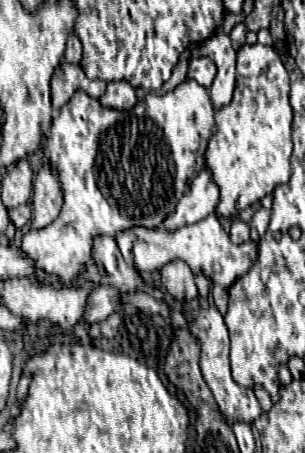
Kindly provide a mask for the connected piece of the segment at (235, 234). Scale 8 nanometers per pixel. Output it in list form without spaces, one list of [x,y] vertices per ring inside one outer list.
[[[234,221],[232,223],[232,229],[230,229],[230,239],[234,243],[244,243],[244,241],[250,241],[250,229],[246,223],[242,221]]]

